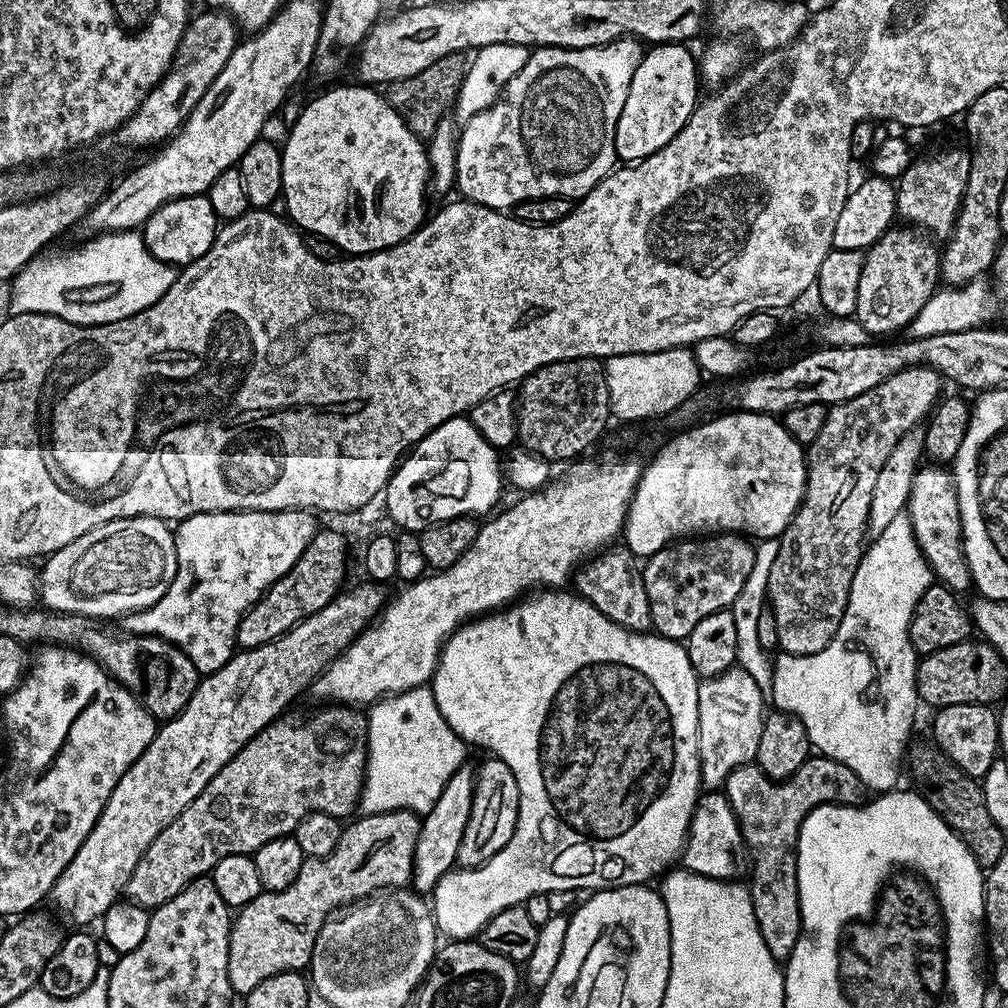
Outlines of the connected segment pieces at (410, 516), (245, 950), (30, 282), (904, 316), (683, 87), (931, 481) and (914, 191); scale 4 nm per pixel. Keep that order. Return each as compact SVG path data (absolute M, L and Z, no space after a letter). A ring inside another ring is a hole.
M456 416L438 426L428 436L423 436L401 459L383 490L382 501L388 507L388 516L397 524L397 529L419 533L431 524L441 524L443 520L455 516L480 518L491 513L500 500L500 480L502 484L502 460L497 449L492 448L490 442L482 438L482 434L478 434L471 419Z
M403 808L393 812L379 812L373 816L361 815L359 819L353 819L353 824L341 831L338 844L330 850L330 854L322 858L305 859L304 865L298 870L298 876L281 892L261 891L258 898L235 913L228 934L228 982L233 993L246 994L254 990L258 982L266 982L266 978L274 974L307 969L312 963L316 936L324 921L333 913L381 890L405 887L411 881L412 858L420 833L421 817Z
M139 231L105 232L88 239L69 256L38 255L12 277L11 311L57 316L77 326L109 324L154 306L176 281L177 269L150 254Z
M893 226L864 252L862 278L858 278L855 319L871 334L903 330L932 296L940 275L938 248L912 226Z
M683 43L658 44L645 51L634 78L630 78L630 90L626 94L626 106L618 114L614 130L616 155L621 161L644 160L650 154L662 150L686 126L690 114L696 108L696 80L698 60L692 57L691 47Z
M921 467L912 480L912 492L908 495L906 515L912 522L912 533L920 543L920 551L933 573L941 581L960 580L966 576L966 561L962 551L960 511L956 501L956 489L951 475L943 467ZM941 576L941 577L940 577Z
M944 148L933 156L913 159L907 170L898 177L896 184L896 210L899 219L933 237L951 236L958 210L962 206L962 198L966 194L971 165L971 155L960 148Z

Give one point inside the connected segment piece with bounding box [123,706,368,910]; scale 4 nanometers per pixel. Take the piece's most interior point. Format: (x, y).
(288, 770)

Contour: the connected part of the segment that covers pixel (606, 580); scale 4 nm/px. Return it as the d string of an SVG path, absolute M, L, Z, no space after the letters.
M612 546L601 551L575 573L575 591L584 599L589 600L602 614L606 614L606 618L610 618L627 632L647 633L653 625L650 614L650 598L646 596L641 565L627 547L616 547Z

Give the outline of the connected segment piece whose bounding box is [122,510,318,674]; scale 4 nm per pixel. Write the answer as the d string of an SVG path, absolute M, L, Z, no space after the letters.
M311 511L285 512L199 512L175 525L176 573L174 582L154 602L154 606L123 617L123 631L138 636L158 636L182 649L202 674L217 672L237 651L236 631L244 613L258 603L274 582L278 582L298 562L318 531Z

